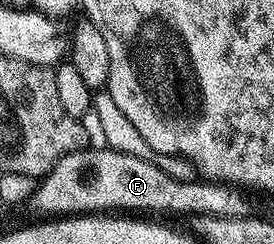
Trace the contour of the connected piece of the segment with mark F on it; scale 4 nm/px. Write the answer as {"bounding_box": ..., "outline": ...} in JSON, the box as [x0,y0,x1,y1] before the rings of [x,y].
{"bounding_box":[28,146,256,218],"outline":[[[87,146],[77,152],[69,152],[64,154],[64,158],[60,158],[56,162],[56,166],[52,166],[52,170],[46,173],[37,181],[34,189],[34,195],[30,197],[28,204],[29,207],[34,207],[38,212],[46,212],[45,215],[55,216],[58,218],[65,218],[75,214],[162,214],[158,212],[184,212],[187,217],[202,216],[204,213],[212,214],[213,216],[253,216],[255,215],[256,208],[254,208],[255,197],[251,195],[247,189],[235,188],[232,184],[216,184],[212,180],[203,180],[201,178],[193,178],[194,180],[181,180],[178,176],[173,176],[170,172],[165,172],[160,165],[154,164],[153,159],[145,160],[140,158],[136,154],[128,154],[127,152],[117,152],[115,148],[108,148],[105,146],[99,146],[99,148],[93,148],[93,146]]]}

